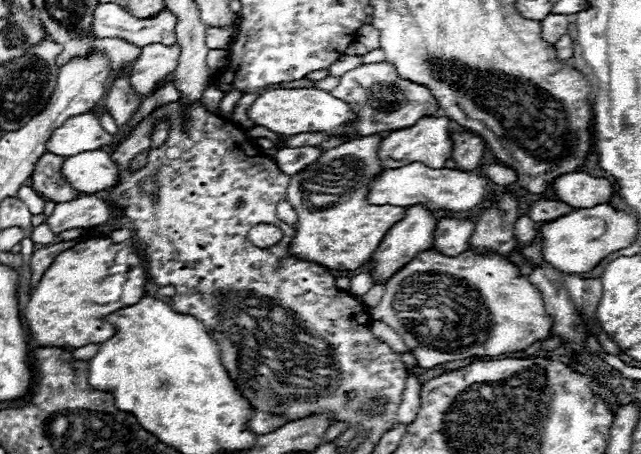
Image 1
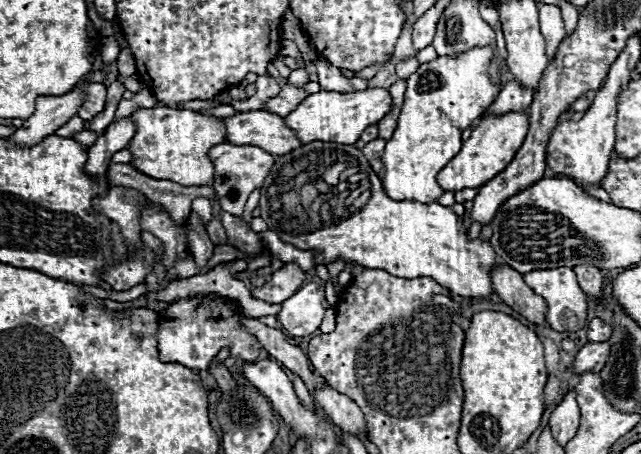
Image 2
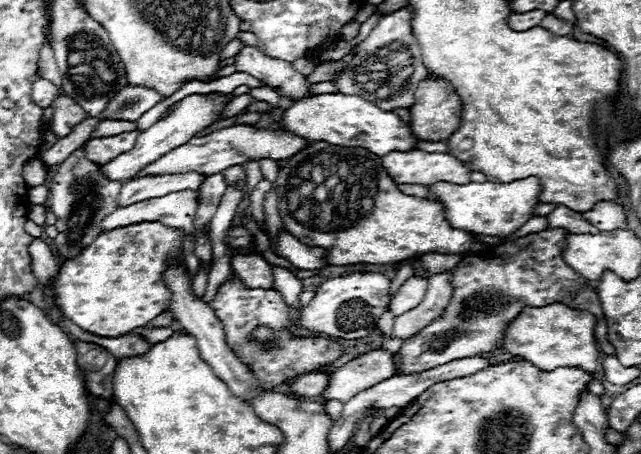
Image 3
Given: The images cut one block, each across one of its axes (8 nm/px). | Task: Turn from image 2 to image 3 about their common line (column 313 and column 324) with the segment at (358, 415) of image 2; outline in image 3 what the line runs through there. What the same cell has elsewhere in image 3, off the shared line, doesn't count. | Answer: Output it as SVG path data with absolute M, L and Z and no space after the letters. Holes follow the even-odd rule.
M380 348L380 350L372 350L368 354L362 354L358 358L354 358L352 362L348 362L346 366L342 366L340 370L330 374L330 386L324 390L324 398L334 398L340 402L348 402L352 396L356 396L362 390L368 390L372 386L376 386L380 380L386 380L390 376L396 374L396 356L390 354L388 350Z

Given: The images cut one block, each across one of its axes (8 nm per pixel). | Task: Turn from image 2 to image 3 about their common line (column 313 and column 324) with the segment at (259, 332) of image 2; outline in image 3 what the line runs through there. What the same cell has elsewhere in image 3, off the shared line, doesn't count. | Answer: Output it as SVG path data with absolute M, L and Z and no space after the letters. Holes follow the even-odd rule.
M308 372L292 384L292 392L304 398L314 398L328 388L328 380L330 380L328 372Z

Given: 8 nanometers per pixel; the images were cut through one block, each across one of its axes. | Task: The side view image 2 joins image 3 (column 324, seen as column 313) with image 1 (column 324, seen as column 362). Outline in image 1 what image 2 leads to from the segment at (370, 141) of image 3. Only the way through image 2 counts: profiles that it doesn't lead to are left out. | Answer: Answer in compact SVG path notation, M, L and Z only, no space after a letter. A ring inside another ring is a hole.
M320 88L266 90L248 108L248 118L256 126L264 126L282 136L294 136L294 134L302 134L302 132L328 132L332 136L340 136L340 134L356 136L356 130L352 128L356 114L352 112L352 108L346 102L334 98L330 92L320 90Z

